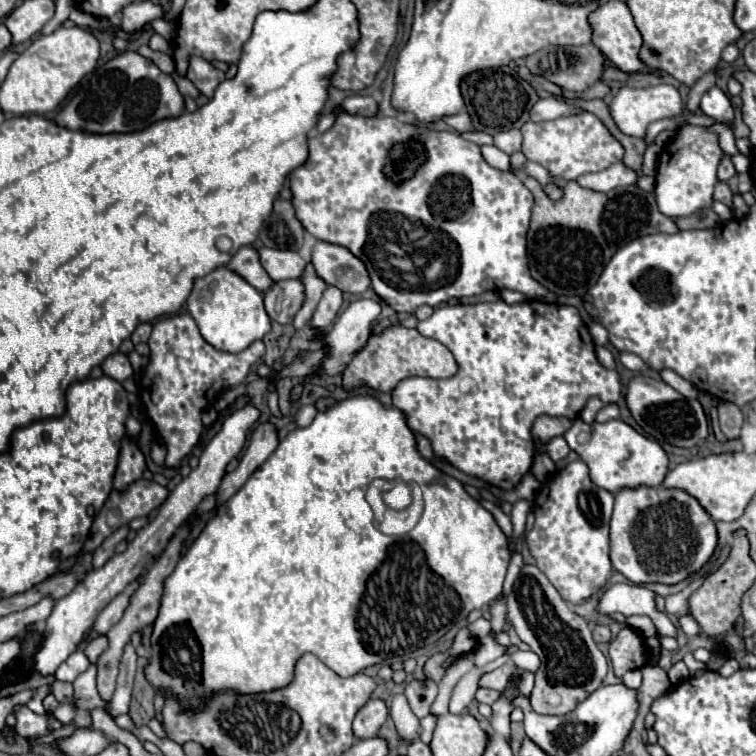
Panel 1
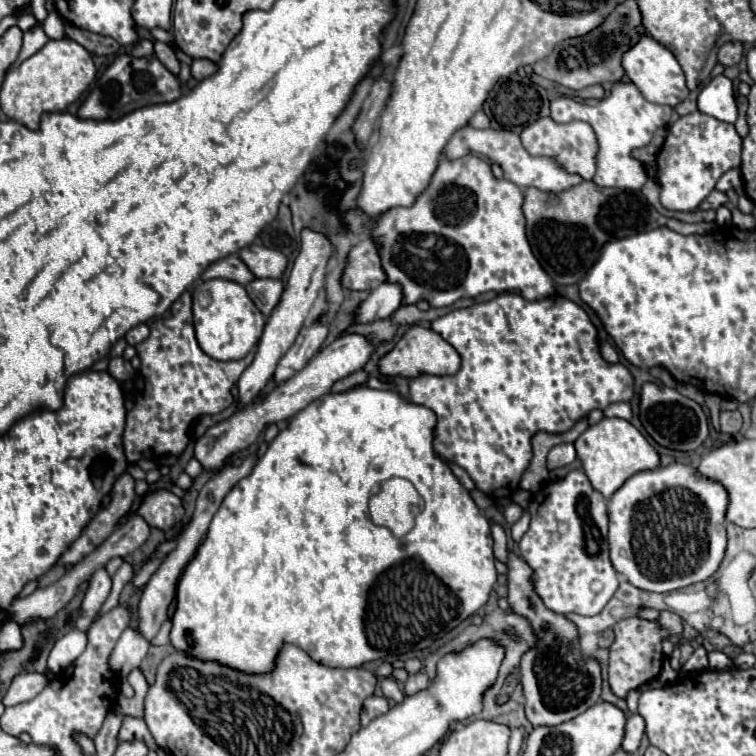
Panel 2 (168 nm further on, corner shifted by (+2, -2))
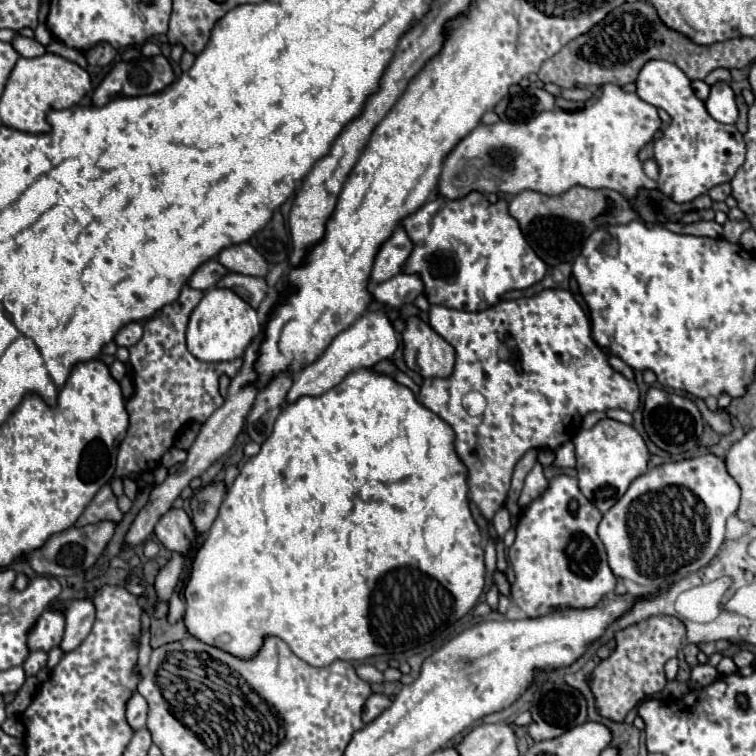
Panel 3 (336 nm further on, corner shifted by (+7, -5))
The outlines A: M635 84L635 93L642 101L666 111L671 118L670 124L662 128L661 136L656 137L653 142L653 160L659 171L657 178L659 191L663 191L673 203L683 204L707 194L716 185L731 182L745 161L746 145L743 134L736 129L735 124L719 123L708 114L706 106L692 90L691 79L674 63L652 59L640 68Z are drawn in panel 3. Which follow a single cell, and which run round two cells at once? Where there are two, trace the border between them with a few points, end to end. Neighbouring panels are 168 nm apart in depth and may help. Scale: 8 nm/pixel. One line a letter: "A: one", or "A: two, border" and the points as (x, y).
A: one

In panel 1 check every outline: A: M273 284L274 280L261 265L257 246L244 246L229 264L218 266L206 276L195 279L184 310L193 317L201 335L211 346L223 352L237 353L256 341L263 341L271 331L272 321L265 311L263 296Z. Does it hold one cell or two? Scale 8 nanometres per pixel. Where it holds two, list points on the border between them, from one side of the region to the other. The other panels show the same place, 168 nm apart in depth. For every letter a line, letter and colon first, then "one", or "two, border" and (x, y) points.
A: two, border (225, 265), (236, 271), (263, 293)

